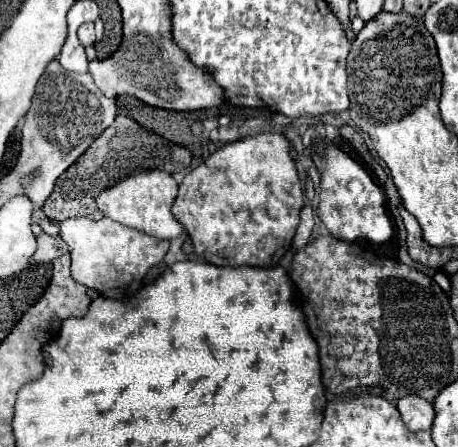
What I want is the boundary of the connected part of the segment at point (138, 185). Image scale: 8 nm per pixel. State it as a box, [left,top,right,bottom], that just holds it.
[96,170,184,240]

